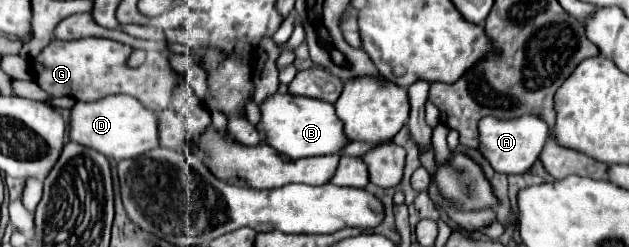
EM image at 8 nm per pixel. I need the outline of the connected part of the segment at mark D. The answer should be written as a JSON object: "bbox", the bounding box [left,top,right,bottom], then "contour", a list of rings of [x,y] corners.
{"bbox":[70,94,158,160],"contour":[[[112,94],[96,102],[76,102],[70,108],[70,140],[104,154],[108,160],[134,158],[158,146],[158,118],[126,94]]]}

